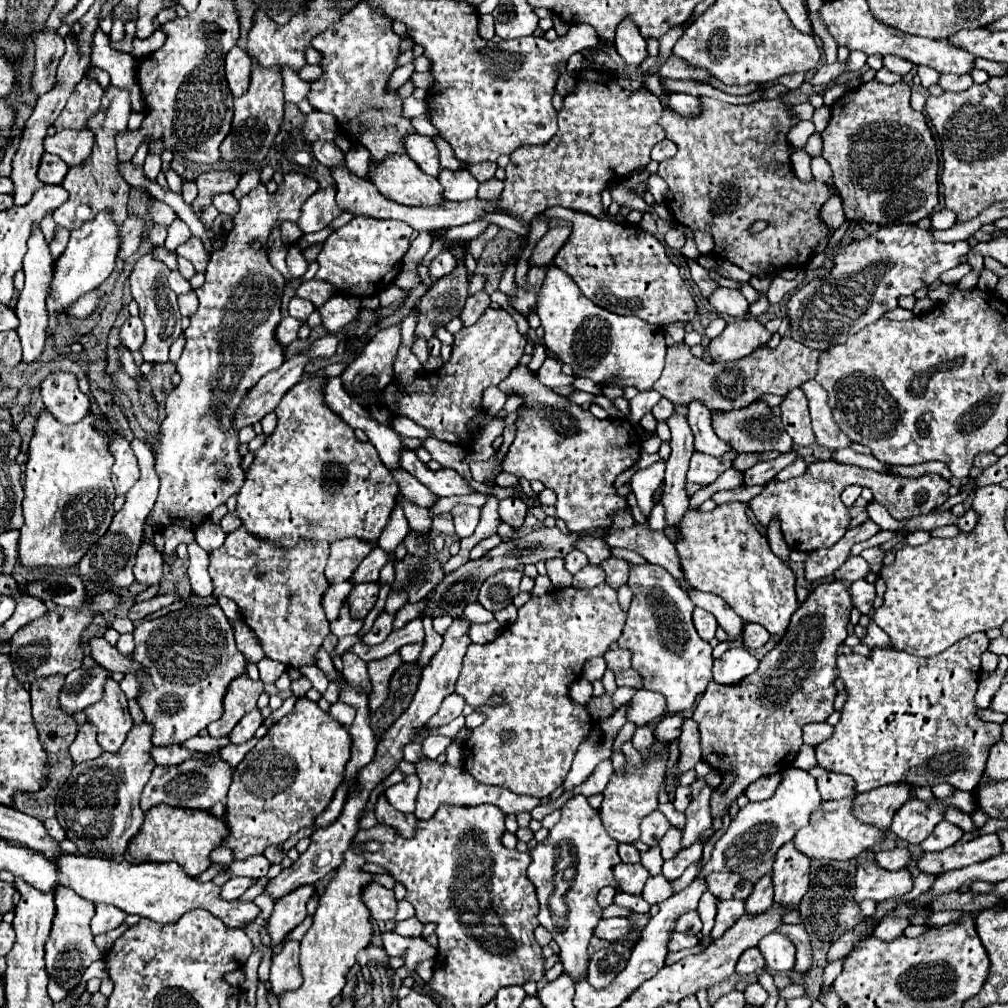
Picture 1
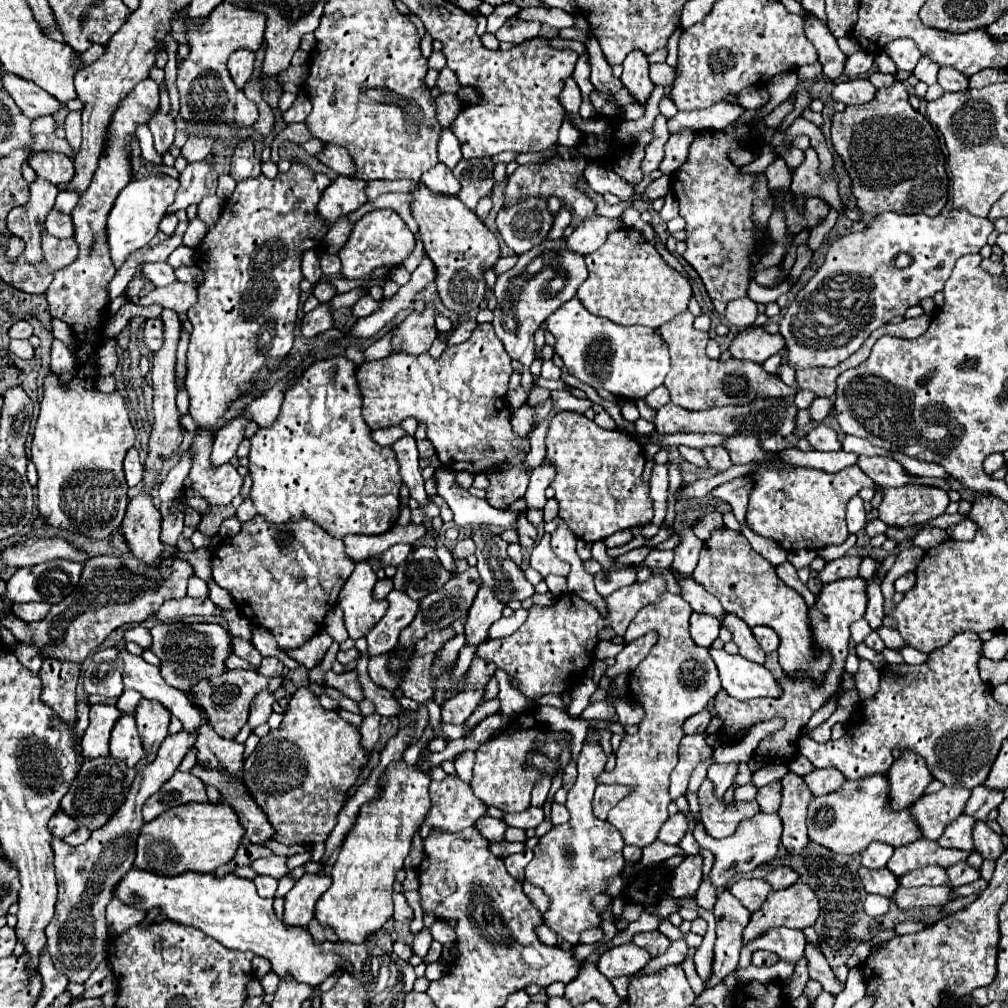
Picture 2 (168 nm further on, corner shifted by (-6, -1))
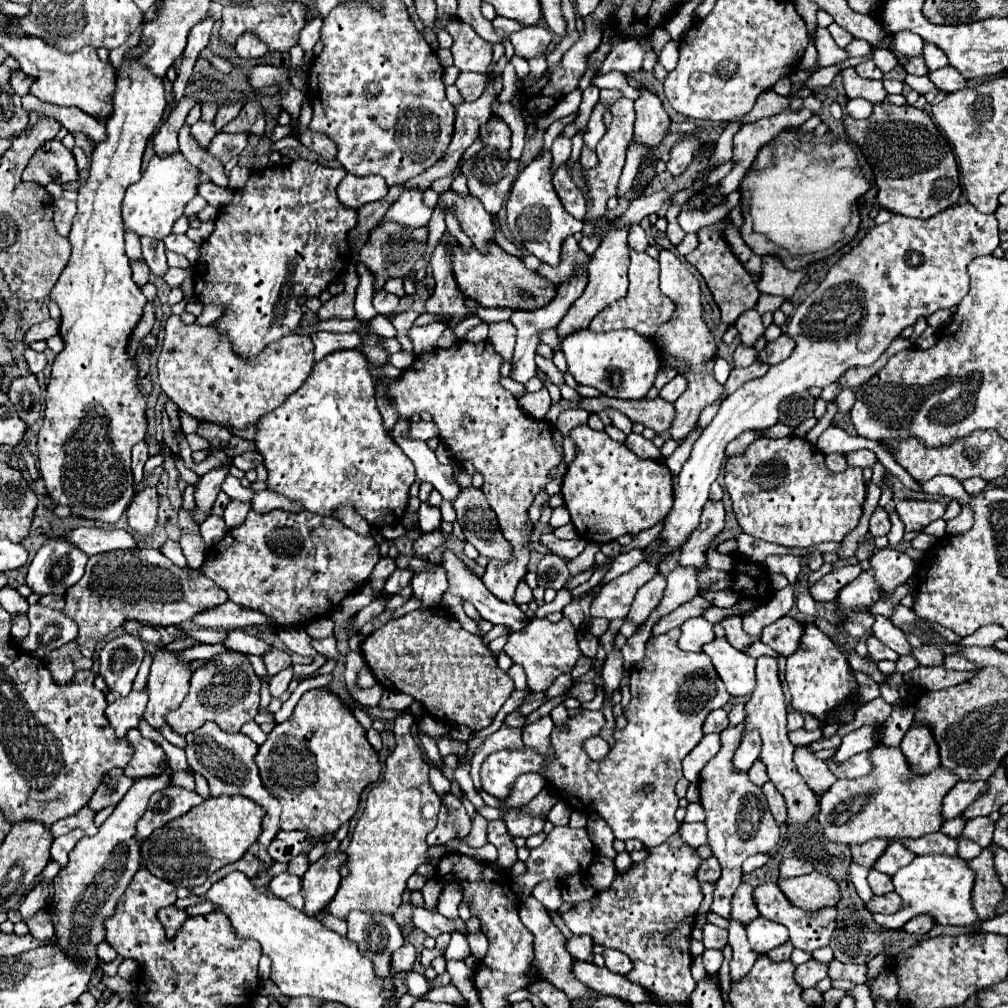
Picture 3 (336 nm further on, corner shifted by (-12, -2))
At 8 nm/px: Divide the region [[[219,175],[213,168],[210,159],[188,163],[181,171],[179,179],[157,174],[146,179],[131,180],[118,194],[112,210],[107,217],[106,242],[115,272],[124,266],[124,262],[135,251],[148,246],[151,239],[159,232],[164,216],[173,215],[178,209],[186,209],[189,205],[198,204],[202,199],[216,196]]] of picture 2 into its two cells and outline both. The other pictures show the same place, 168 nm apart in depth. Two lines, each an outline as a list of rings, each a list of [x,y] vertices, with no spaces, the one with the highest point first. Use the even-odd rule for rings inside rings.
[[[210,159],[188,163],[180,173],[175,199],[165,216],[173,215],[178,209],[186,209],[194,203],[198,204],[205,197],[216,196],[218,178],[219,175]]]
[[[155,174],[146,179],[131,180],[118,194],[106,224],[106,242],[115,272],[124,266],[128,256],[135,251],[142,251],[142,247],[148,246],[159,232],[161,220],[173,203],[178,186],[178,179]]]

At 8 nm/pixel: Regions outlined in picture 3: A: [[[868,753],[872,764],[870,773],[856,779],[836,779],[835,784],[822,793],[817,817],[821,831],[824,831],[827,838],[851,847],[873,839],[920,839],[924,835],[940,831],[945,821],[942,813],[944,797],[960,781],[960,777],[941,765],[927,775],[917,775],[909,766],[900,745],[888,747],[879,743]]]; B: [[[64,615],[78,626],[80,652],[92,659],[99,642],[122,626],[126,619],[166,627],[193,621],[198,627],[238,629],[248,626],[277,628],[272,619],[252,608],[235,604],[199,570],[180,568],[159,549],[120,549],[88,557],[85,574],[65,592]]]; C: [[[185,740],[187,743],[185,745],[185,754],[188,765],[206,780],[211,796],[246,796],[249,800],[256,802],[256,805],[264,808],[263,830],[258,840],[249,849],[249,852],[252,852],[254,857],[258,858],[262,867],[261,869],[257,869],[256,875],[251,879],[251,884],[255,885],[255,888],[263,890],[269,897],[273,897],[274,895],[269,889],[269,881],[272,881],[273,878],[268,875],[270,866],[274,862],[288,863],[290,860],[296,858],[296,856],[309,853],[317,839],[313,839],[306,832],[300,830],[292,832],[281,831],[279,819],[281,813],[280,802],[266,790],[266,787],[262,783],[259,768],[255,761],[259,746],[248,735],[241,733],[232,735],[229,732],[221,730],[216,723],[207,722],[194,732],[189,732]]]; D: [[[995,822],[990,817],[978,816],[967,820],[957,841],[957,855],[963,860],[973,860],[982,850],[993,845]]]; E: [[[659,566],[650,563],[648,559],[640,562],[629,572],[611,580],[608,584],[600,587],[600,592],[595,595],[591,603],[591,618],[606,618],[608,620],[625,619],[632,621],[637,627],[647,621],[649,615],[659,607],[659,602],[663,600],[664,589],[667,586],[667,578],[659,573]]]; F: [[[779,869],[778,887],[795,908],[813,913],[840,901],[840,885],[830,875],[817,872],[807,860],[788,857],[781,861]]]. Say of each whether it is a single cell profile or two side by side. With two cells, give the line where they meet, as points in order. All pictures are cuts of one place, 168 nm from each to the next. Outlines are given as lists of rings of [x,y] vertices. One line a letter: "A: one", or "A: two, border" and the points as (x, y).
A: one
B: two, border (228, 599), (215, 607), (206, 608), (198, 612), (192, 618), (193, 620)
C: two, border (281, 831), (271, 840), (267, 848), (268, 854), (275, 861)
D: two, border (960, 836), (972, 839), (982, 849)
E: two, border (659, 573), (652, 576), (635, 593), (626, 614), (627, 616)
F: two, border (815, 869), (801, 875), (780, 877)

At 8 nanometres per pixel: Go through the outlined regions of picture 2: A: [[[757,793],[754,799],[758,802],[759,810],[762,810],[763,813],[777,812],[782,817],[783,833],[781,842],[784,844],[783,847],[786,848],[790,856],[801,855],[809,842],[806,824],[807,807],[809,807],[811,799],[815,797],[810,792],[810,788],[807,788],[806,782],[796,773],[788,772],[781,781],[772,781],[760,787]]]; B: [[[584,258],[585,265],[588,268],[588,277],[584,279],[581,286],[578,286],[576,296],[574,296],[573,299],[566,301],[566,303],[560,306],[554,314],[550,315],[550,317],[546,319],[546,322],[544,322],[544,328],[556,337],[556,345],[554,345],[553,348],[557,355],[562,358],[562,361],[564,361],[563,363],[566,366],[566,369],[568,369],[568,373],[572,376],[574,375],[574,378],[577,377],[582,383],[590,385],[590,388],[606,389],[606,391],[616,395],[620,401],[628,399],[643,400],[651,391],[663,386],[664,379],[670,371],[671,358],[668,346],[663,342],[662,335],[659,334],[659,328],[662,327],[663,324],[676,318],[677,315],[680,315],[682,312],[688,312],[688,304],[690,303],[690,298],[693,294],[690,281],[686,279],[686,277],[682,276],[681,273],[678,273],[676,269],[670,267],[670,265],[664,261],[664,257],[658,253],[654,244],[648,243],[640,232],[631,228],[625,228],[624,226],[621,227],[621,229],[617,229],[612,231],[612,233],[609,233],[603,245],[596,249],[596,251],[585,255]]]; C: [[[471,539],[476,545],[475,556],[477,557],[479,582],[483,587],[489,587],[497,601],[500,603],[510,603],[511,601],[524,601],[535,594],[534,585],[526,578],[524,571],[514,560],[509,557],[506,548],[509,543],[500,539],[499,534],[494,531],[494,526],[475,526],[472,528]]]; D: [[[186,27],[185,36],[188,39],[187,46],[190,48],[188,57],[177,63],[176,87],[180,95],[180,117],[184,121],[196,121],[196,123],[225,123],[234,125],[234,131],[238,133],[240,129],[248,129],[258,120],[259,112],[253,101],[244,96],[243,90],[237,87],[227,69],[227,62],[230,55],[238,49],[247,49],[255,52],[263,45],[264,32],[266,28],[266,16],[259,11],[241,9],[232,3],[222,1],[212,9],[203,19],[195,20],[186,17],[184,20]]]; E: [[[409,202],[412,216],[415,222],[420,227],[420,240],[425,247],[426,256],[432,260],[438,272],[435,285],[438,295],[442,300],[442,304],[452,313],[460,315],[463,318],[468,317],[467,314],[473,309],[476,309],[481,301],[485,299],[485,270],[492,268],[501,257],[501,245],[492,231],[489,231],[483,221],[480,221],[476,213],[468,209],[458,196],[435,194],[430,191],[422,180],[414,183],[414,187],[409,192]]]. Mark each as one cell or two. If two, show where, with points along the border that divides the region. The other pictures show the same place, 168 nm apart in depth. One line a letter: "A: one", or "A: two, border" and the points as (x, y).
A: two, border (781, 781), (781, 802), (777, 812)
B: two, border (576, 296), (591, 313), (610, 318), (620, 324), (642, 324), (658, 329)
C: one
D: one
E: one

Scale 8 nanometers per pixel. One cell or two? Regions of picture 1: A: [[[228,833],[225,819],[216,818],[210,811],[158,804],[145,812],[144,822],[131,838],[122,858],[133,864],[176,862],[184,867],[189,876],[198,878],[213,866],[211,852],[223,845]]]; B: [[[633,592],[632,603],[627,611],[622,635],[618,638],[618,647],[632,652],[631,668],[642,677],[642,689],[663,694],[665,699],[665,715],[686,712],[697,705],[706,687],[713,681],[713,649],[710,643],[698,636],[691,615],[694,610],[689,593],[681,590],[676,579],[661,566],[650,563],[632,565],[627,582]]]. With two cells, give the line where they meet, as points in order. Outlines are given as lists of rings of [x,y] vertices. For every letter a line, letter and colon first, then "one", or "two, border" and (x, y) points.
A: one
B: one

